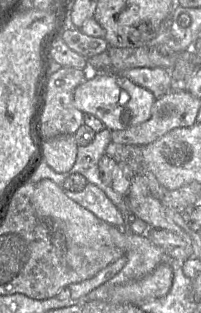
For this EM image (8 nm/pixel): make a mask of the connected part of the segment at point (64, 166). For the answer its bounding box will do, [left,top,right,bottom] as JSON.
[44,135,78,172]

